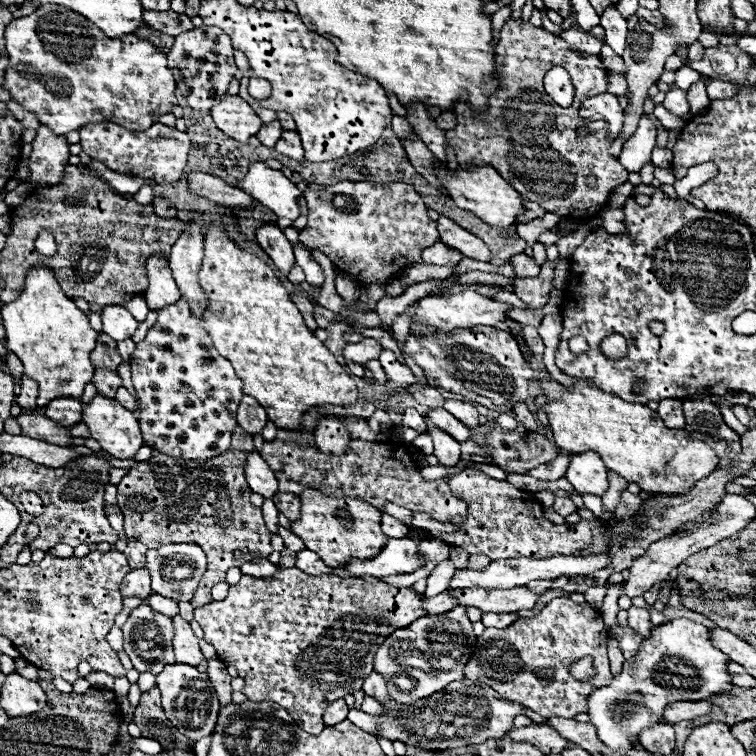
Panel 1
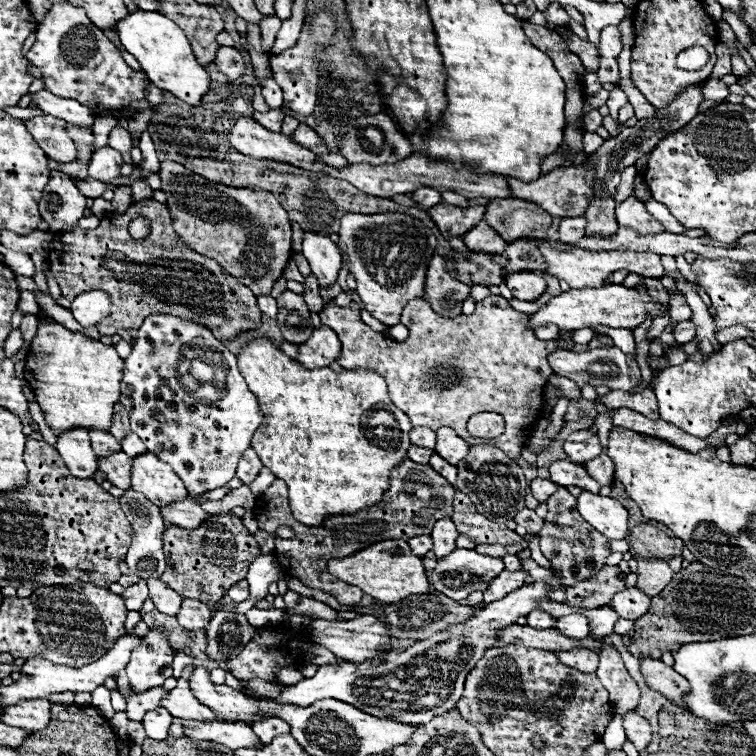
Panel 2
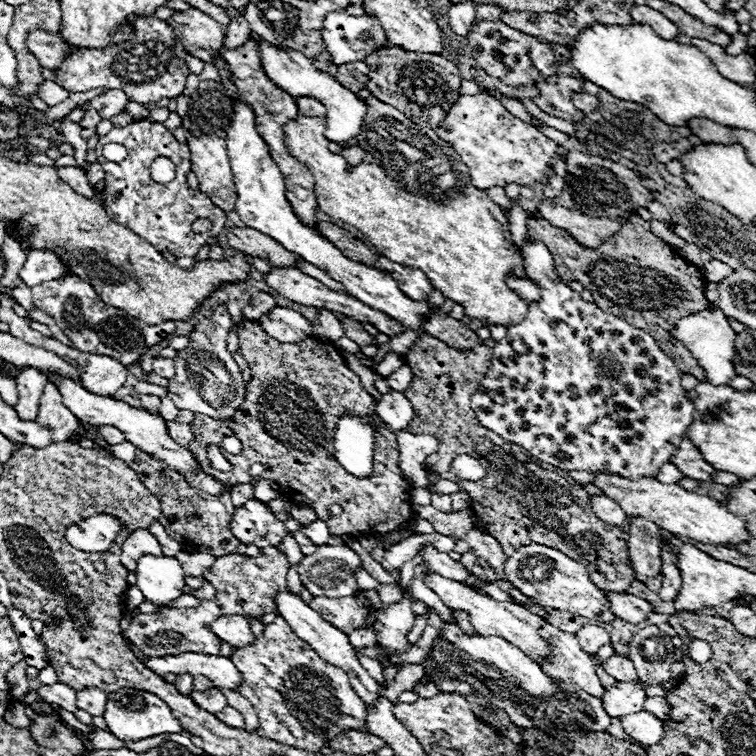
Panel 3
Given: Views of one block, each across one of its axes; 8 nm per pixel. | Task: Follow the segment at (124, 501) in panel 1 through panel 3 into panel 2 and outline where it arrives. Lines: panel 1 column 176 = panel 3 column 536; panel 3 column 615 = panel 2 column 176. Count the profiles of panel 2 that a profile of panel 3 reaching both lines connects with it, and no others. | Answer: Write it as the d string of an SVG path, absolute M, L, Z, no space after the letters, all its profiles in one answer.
M232 512L210 514L198 528L184 530L176 526L166 526L162 534L166 572L160 576L172 590L184 598L200 600L208 606L216 606L228 588L246 578L250 562L260 556L260 546L254 534L242 524L242 518Z

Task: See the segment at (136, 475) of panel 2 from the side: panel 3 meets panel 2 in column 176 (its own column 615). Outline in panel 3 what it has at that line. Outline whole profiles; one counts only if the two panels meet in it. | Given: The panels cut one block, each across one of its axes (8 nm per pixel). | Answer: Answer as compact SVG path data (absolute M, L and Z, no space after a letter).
M594 474L594 484L602 490L604 496L616 500L628 516L644 516L646 520L654 520L660 528L672 532L674 536L686 536L704 544L714 546L732 546L740 542L748 542L748 522L730 512L726 504L696 492L688 492L678 484L662 484L656 478L640 478L640 480L624 480L620 476Z

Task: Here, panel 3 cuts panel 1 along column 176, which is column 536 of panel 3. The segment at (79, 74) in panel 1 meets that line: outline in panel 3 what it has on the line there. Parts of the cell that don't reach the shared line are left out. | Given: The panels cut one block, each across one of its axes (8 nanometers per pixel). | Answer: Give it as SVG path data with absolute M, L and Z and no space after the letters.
M550 76L544 84L538 84L540 98L536 100L536 104L550 116L564 120L580 120L582 112L572 104L570 96L574 92L582 92L582 82L584 80L570 76Z

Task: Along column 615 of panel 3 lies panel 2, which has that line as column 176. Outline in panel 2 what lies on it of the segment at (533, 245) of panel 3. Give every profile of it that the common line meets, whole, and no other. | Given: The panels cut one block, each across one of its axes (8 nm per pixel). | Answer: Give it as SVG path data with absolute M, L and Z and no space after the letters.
M150 314L142 326L138 328L138 338L136 342L132 344L132 354L124 360L124 380L122 380L122 396L120 396L120 402L124 404L124 408L128 410L130 414L130 426L132 426L132 432L136 432L142 442L146 444L148 452L154 452L156 456L160 456L160 460L164 460L166 464L170 464L174 468L174 472L182 478L182 482L186 484L186 490L188 490L188 496L198 496L198 494L204 494L208 490L214 490L214 488L220 488L220 486L226 486L234 474L236 474L236 464L240 460L240 456L244 454L246 448L250 448L250 440L252 440L252 434L256 432L256 428L264 422L264 414L258 406L258 400L256 396L248 390L242 374L238 372L236 368L236 356L220 342L212 336L212 332L198 324L198 322L192 322L192 320L184 320L184 318L178 318L178 316L172 316L172 314Z

